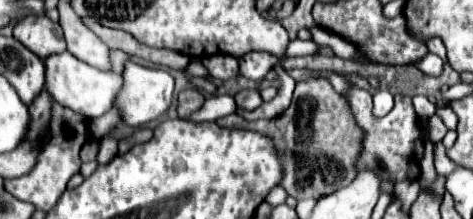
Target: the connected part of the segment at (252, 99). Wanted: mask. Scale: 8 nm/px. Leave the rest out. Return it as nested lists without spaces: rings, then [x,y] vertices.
[[[242,89],[240,93],[236,93],[234,99],[236,99],[236,107],[244,111],[254,111],[262,103],[258,89]]]

